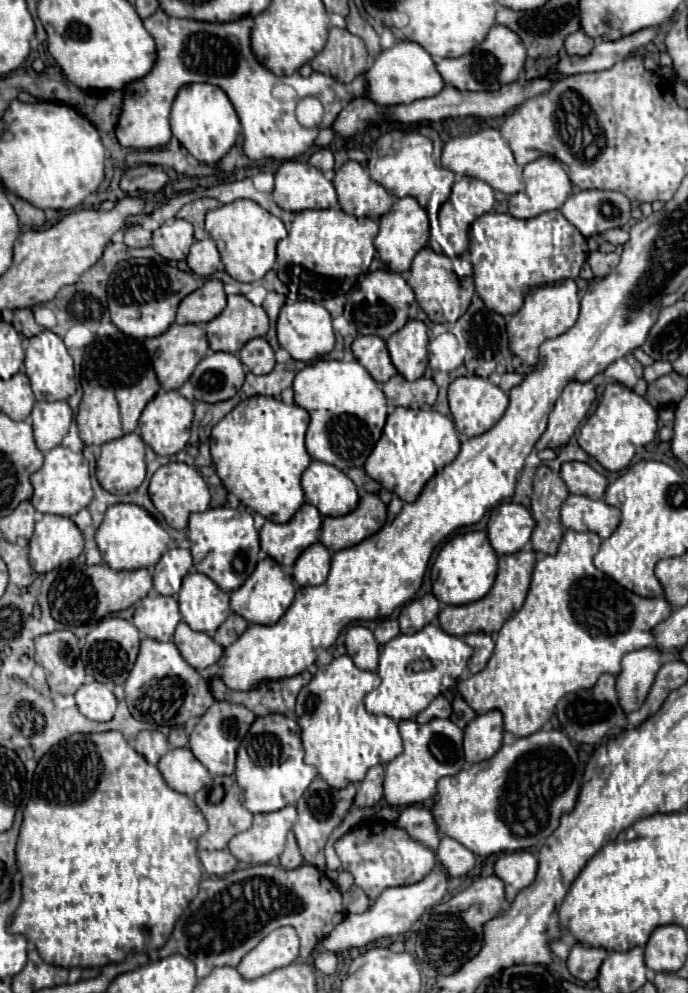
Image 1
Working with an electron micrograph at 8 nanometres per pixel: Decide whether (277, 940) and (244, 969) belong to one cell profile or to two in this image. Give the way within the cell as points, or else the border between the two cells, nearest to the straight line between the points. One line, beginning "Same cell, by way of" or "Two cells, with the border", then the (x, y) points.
Same cell, by way of (260, 954)

